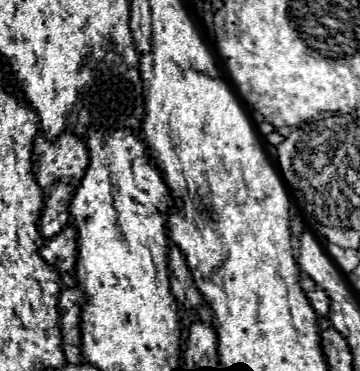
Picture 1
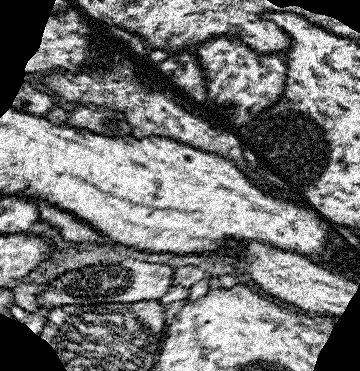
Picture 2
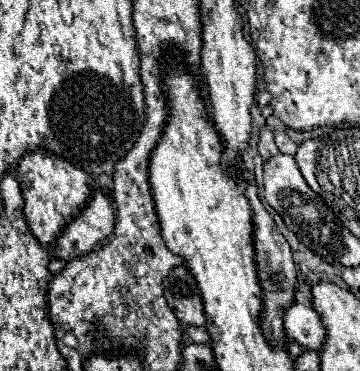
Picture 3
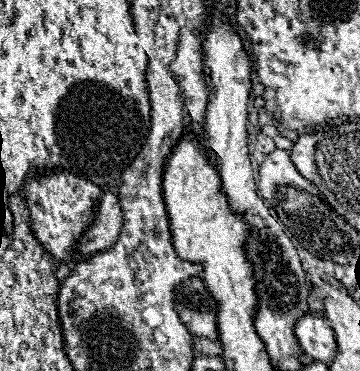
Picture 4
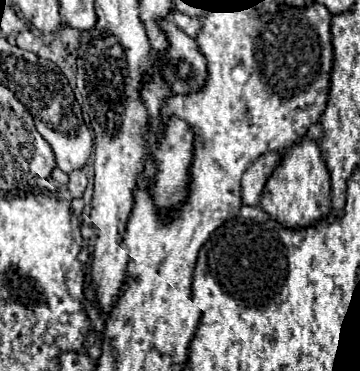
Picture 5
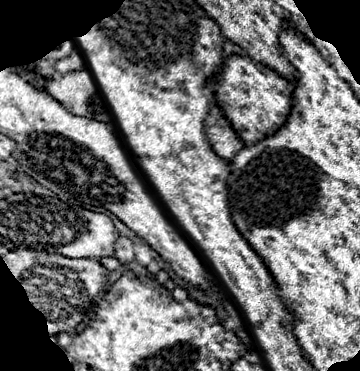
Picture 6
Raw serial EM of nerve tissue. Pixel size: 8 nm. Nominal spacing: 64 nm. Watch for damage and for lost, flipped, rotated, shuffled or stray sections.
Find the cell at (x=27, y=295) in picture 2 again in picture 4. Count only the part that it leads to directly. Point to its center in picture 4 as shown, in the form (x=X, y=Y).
(x=347, y=275)

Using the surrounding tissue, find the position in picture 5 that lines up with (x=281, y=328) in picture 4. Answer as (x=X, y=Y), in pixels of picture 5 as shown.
(x=113, y=27)

